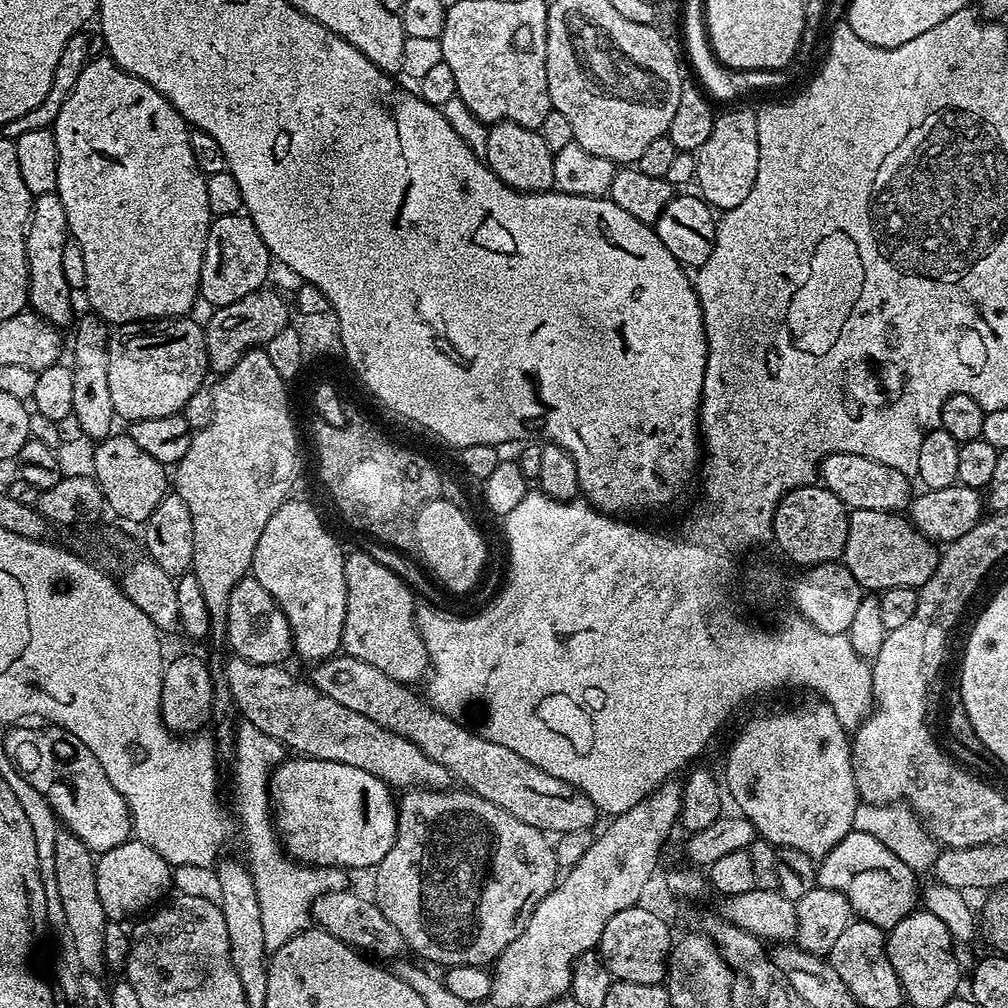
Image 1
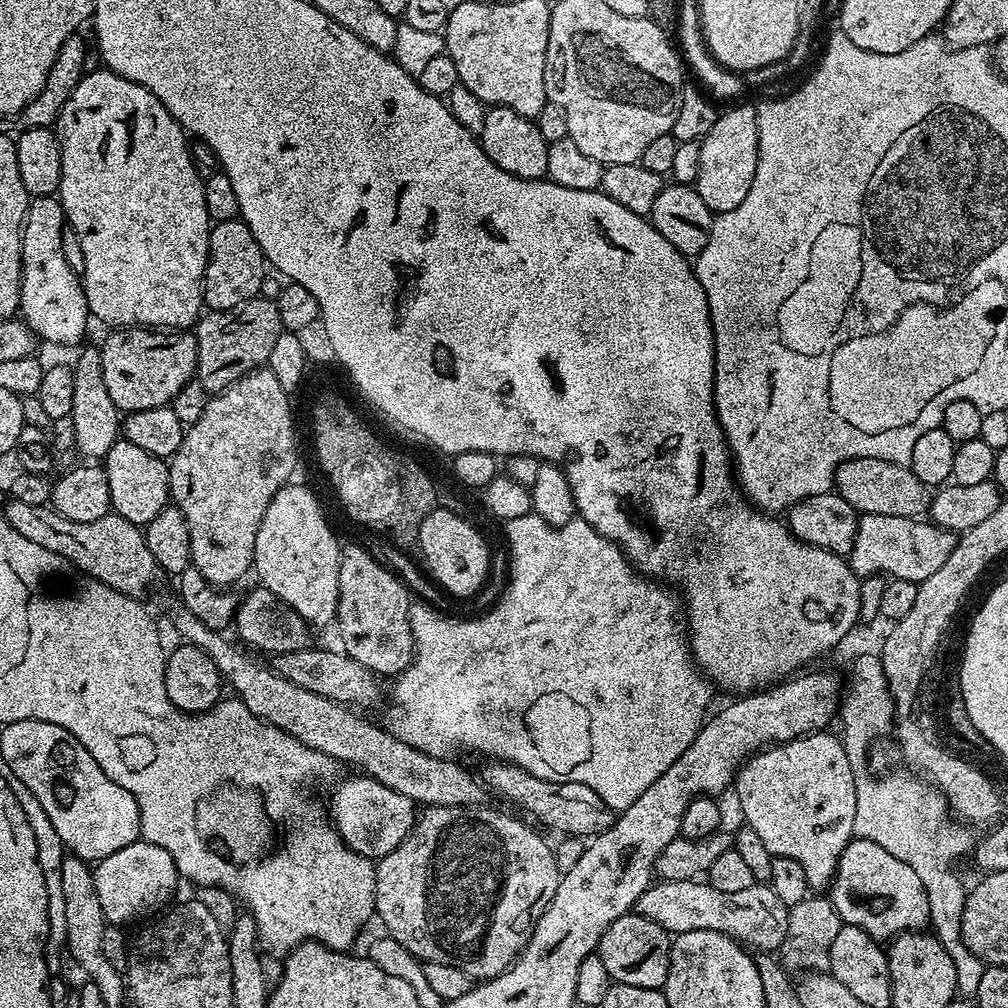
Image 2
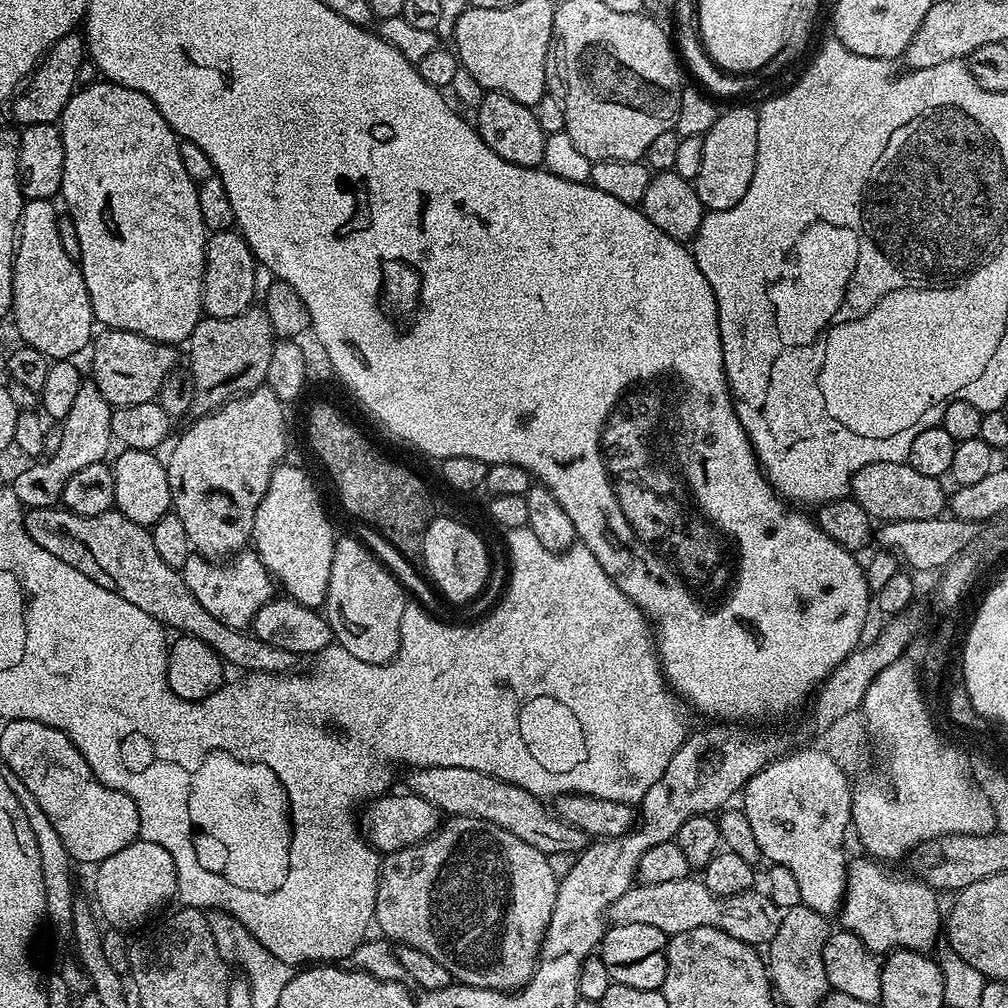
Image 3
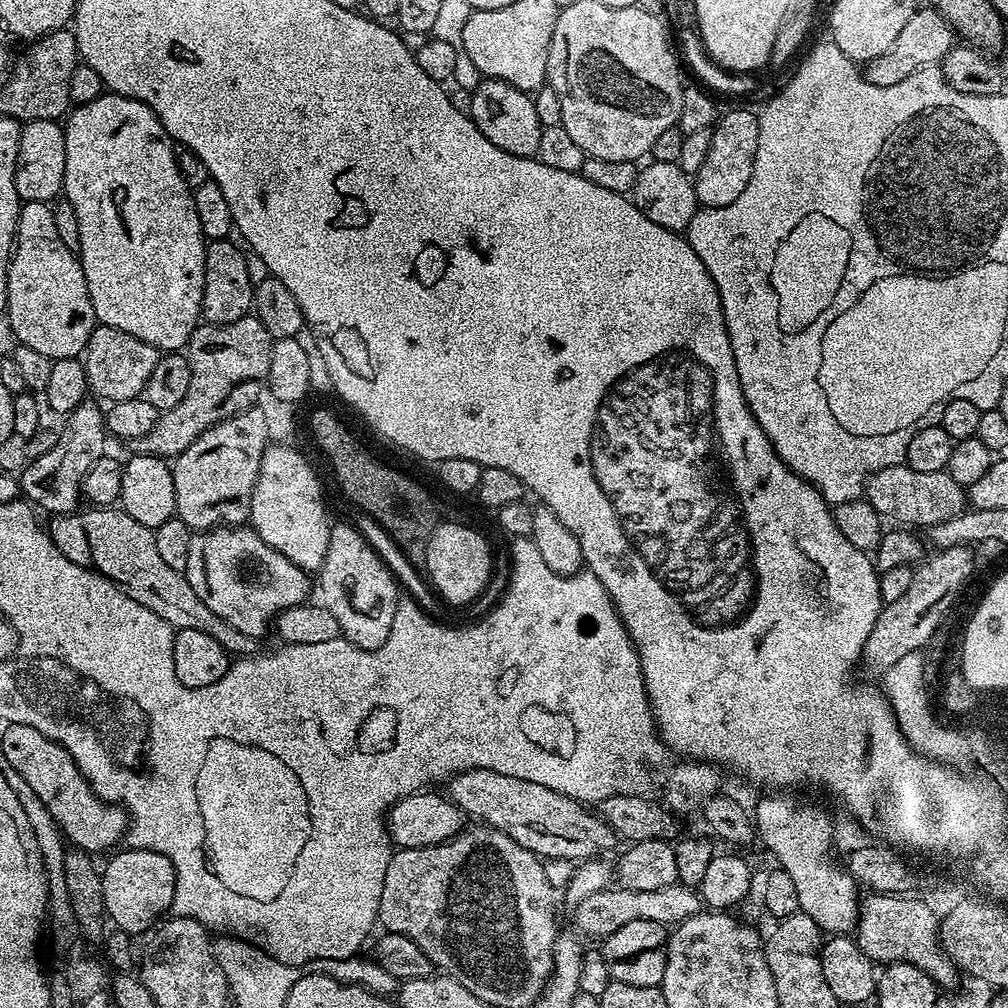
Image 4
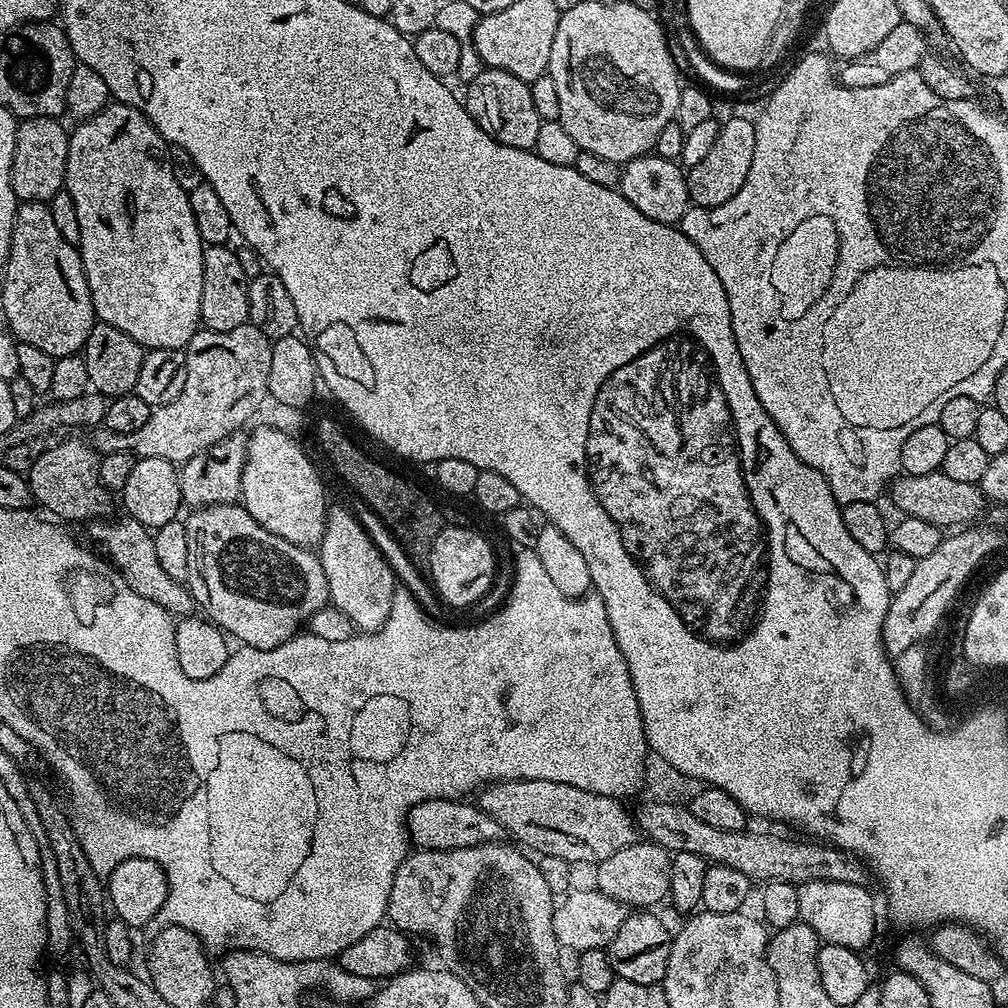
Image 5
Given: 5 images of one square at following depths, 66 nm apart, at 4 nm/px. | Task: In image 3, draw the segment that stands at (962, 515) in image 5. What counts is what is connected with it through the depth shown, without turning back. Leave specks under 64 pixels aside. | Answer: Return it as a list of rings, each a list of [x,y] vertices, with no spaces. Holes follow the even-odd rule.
[[[874,462],[870,466],[862,466],[862,470],[858,470],[852,475],[850,496],[876,522],[902,519],[934,519],[943,517],[946,512],[946,492],[944,496],[944,488],[940,484],[943,483],[937,477],[918,474],[918,470],[914,470],[906,462],[902,464],[898,462]]]

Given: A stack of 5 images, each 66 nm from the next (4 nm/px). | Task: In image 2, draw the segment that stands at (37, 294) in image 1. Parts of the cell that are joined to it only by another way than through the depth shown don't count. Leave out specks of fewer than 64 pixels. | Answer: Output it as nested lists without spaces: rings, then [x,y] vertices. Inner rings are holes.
[[[37,196],[29,199],[28,213],[24,216],[24,226],[20,233],[20,307],[22,317],[33,335],[48,344],[76,344],[88,328],[90,313],[81,273],[70,270],[66,254],[62,254],[62,234],[66,227],[64,211],[56,196]]]

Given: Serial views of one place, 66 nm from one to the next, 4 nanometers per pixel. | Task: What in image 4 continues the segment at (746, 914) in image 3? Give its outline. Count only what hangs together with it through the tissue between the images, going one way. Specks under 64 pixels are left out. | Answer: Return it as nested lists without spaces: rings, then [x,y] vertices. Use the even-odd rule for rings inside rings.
[[[677,882],[662,890],[626,890],[619,886],[609,886],[603,888],[601,892],[582,898],[575,908],[577,928],[575,931],[603,938],[614,934],[614,930],[626,926],[626,922],[649,920],[665,926],[675,926],[701,911],[702,901],[695,887]]]

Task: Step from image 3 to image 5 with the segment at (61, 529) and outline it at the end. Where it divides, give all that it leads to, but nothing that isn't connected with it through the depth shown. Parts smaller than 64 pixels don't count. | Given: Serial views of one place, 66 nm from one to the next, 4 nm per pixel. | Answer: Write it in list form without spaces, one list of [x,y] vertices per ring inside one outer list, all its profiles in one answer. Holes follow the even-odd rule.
[[[112,519],[87,525],[89,534],[100,543],[99,551],[103,553],[108,563],[120,573],[121,578],[133,590],[142,594],[142,598],[150,598],[150,602],[158,602],[158,606],[162,606],[162,610],[166,610],[174,618],[193,615],[194,601],[191,592],[181,581],[170,578],[170,574],[166,574],[166,570],[162,570],[162,566],[158,563],[158,553],[154,551],[152,541],[153,533],[137,520]]]

